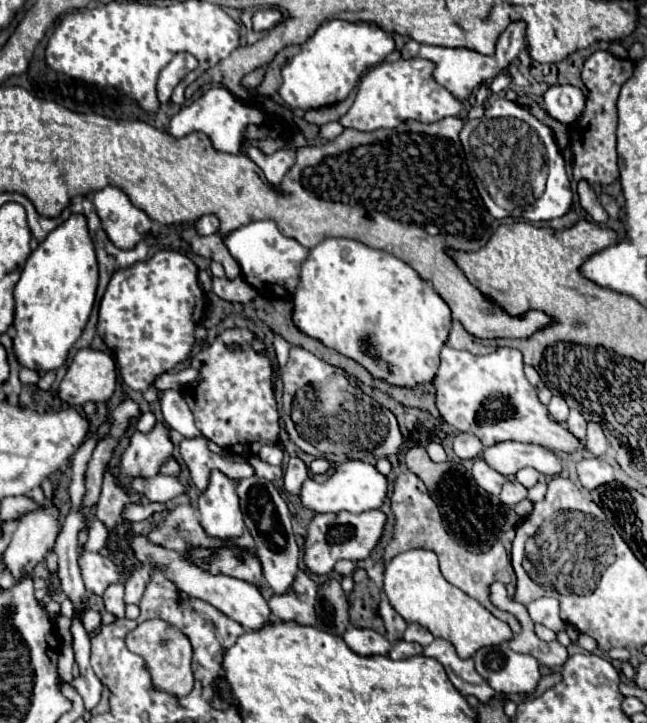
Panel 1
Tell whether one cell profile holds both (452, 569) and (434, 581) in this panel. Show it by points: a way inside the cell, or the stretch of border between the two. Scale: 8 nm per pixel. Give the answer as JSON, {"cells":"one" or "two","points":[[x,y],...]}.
{"cells":"two","points":[[409,551],[413,549],[434,551],[438,557],[443,577],[455,587],[461,589],[463,593],[477,601]]}

